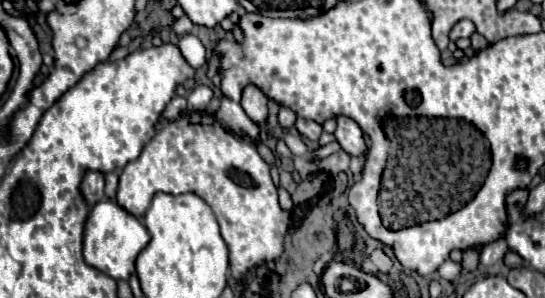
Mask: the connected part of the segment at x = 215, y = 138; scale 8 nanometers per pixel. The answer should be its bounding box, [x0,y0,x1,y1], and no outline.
[116,112,290,280]

